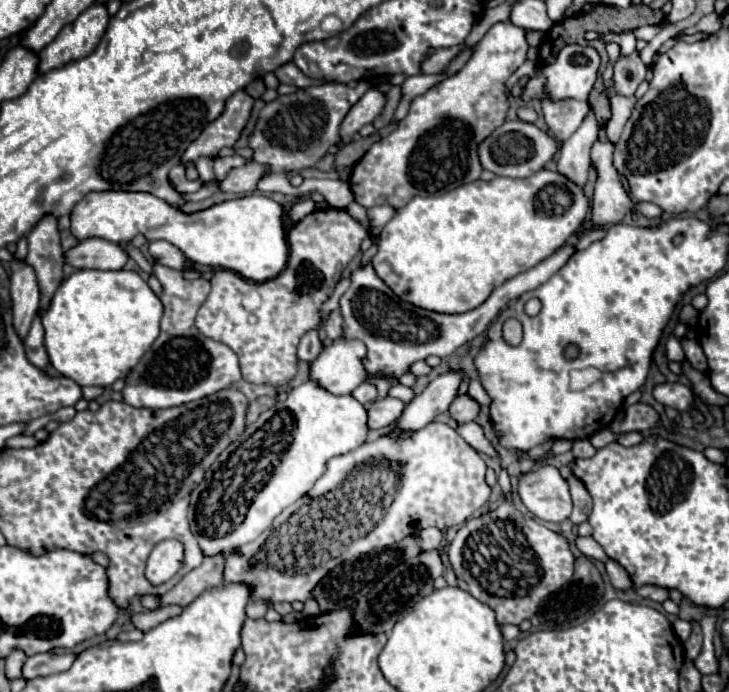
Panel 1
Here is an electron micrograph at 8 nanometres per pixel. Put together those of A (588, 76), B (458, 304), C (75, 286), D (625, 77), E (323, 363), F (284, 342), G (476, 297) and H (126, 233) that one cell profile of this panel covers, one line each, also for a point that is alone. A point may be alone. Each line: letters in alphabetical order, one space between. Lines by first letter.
A
B G
C
D
E
F
H

